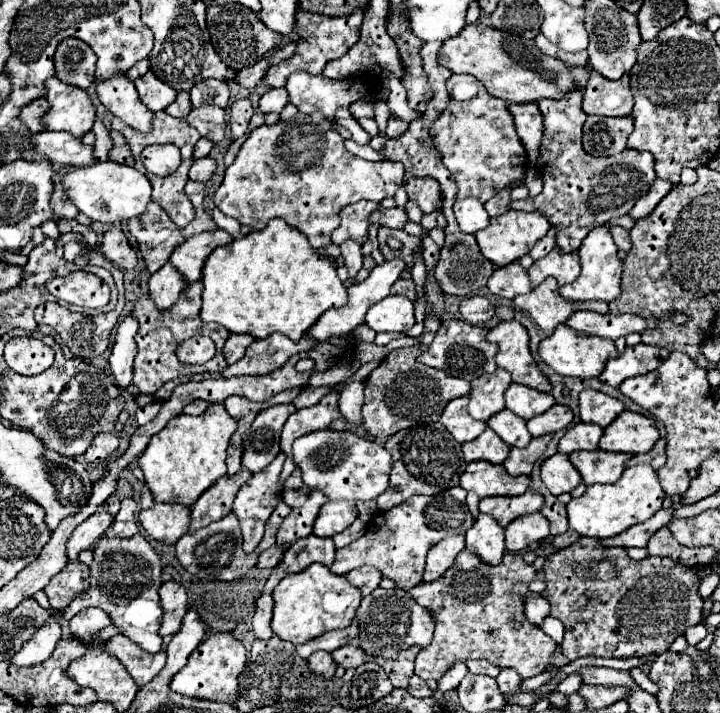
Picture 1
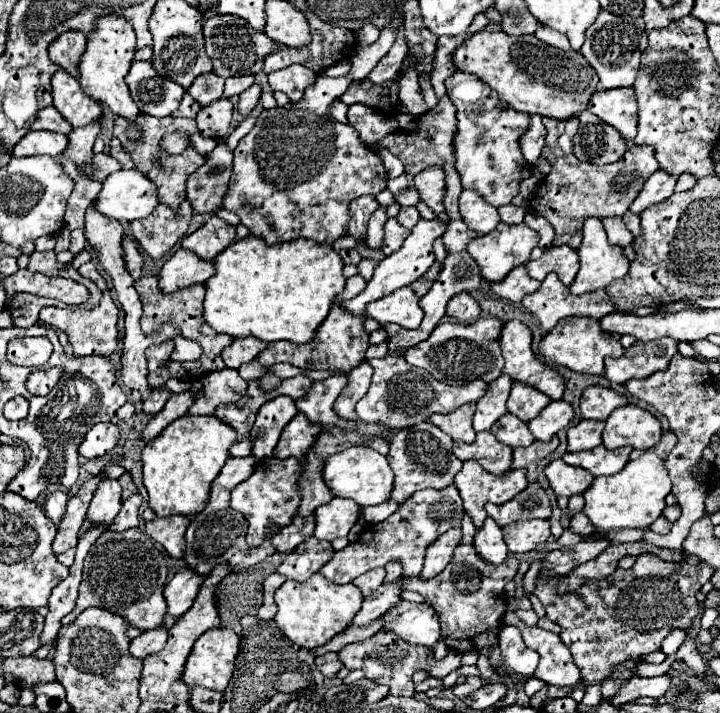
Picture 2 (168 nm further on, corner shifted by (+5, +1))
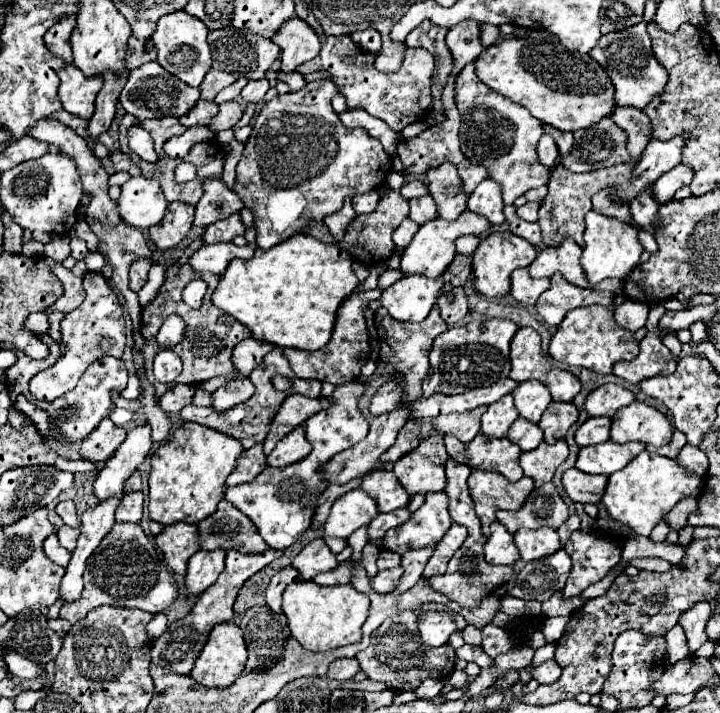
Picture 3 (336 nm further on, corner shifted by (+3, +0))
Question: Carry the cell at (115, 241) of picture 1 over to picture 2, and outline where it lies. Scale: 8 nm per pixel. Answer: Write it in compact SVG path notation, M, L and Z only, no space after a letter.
M129 237L123 239L123 259L125 259L127 271L131 273L131 277L133 277L133 279L139 279L139 277L141 277L143 259L141 259L141 253L137 251L137 245L135 245L133 239L129 239Z

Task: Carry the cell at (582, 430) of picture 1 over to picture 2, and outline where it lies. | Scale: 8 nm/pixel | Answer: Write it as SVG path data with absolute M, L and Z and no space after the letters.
M581 419L575 427L567 429L567 451L587 451L601 445L603 421Z

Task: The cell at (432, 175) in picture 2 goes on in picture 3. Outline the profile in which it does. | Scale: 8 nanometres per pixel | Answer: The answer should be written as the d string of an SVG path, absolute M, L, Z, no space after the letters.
M449 162L441 164L439 168L433 168L427 172L429 192L435 198L439 206L439 216L445 220L457 218L465 208L469 194L465 194L463 182L457 174L457 168L453 168Z

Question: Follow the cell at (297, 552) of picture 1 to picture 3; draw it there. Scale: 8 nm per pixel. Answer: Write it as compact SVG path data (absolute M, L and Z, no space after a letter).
M315 538L293 558L293 566L301 572L305 580L311 580L319 572L329 572L337 568L337 560L325 542L321 538Z

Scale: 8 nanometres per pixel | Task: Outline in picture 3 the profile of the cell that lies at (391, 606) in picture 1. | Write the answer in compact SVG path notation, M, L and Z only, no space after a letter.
M425 612L419 616L419 632L421 640L427 646L443 646L449 642L449 636L457 632L457 624L449 614L439 612Z

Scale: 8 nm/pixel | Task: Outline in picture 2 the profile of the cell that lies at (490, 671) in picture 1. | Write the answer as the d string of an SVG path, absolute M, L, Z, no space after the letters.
M379 631L379 635L371 637L371 639L365 639L363 643L355 643L355 645L347 645L343 647L337 655L343 663L343 667L347 669L361 669L365 673L367 679L375 681L375 683L383 683L389 687L389 693L391 695L401 695L401 697L413 697L415 695L415 687L413 687L413 681L411 681L411 675L419 669L427 671L431 677L437 677L437 679L443 679L445 675L449 675L453 669L457 669L461 665L461 653L453 653L449 651L449 655L443 659L443 661L435 661L433 657L429 659L427 653L429 649L423 649L423 647L417 647L417 645L411 645L407 641L401 641L397 639L393 633L389 631Z

